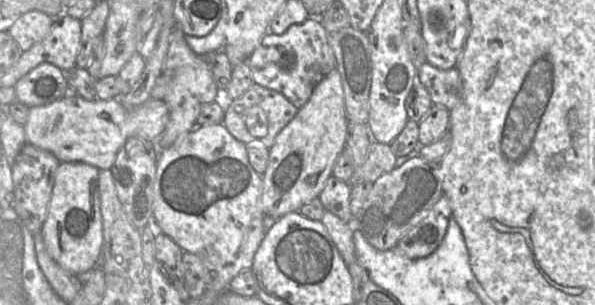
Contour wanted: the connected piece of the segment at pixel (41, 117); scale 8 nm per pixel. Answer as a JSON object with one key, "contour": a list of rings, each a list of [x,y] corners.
{"contour":[[[80,96],[60,98],[46,105],[29,108],[29,117],[24,125],[27,143],[54,154],[63,162],[83,162],[100,169],[111,169],[118,151],[129,138],[153,141],[163,133],[169,120],[169,108],[164,100],[148,99],[134,108],[125,108],[118,98],[109,100],[86,100]]]}

